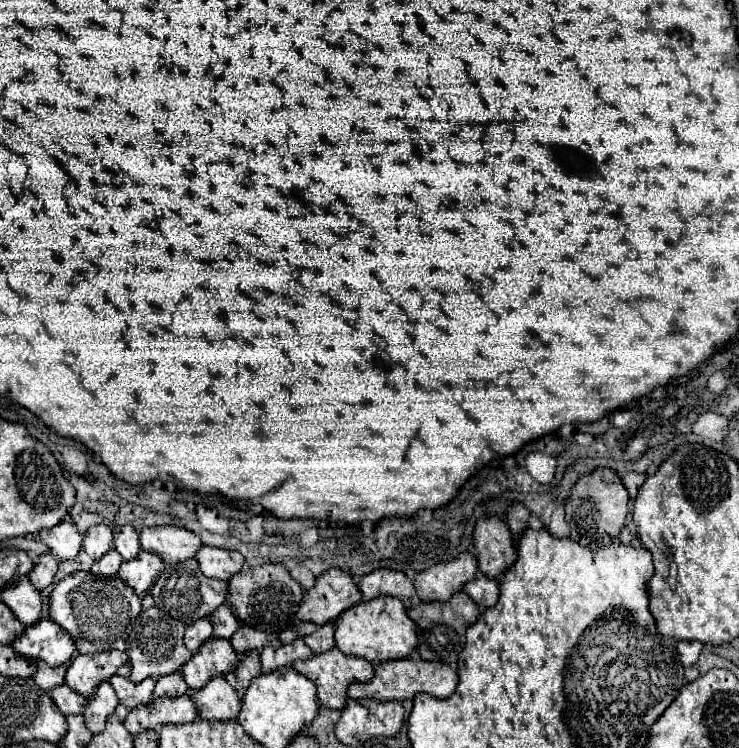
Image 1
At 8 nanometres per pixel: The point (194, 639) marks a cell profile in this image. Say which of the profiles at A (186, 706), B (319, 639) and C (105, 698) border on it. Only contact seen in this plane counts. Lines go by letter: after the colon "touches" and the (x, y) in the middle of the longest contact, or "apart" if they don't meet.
A: apart
B: apart
C: apart

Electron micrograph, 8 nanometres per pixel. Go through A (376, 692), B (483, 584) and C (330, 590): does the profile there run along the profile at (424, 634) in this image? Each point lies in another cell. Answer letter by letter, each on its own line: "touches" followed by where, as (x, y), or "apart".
A: touches (435, 660)
B: touches (472, 599)
C: apart

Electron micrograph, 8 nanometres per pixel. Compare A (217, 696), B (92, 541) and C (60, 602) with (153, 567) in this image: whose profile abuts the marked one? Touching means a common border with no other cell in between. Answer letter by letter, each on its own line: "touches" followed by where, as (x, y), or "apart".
A: apart
B: apart
C: touches (129, 586)

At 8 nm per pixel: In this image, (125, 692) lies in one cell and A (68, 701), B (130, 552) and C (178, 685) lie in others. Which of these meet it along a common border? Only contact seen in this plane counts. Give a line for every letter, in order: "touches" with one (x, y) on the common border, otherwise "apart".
A: apart
B: apart
C: touches (153, 688)

